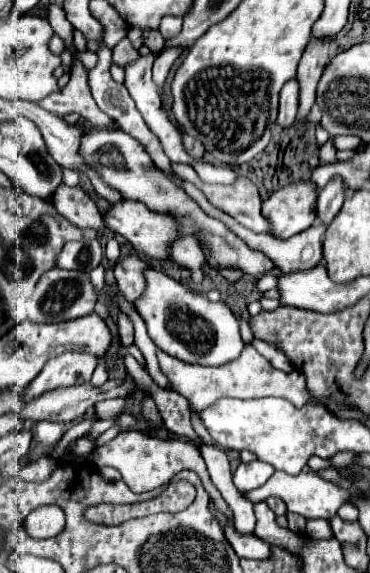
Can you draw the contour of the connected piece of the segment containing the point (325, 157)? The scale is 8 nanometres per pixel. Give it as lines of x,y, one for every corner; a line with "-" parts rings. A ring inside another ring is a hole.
329,140
324,145
319,147
318,155
322,163
328,164
337,161
336,148

